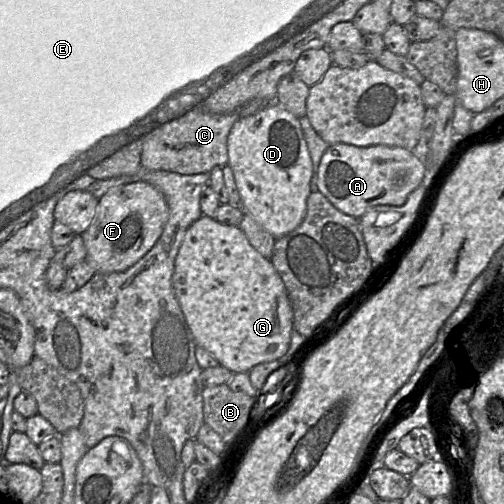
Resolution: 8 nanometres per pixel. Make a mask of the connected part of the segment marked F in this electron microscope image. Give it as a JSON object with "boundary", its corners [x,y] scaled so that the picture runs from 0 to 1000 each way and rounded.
{"boundary":[[[288,359],[226,369],[196,397],[187,437],[161,464],[171,518],[196,544],[246,540],[270,524],[310,482],[333,437],[335,413],[323,385]]]}

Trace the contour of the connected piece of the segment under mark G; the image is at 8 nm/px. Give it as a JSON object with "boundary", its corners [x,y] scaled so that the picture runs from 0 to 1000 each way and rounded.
{"boundary":[[[401,427],[371,454],[353,496],[341,562],[369,641],[393,687],[419,700],[462,740],[494,738],[504,726],[567,702],[581,655],[581,615],[565,565],[540,526],[498,488],[472,448],[438,444]]]}

